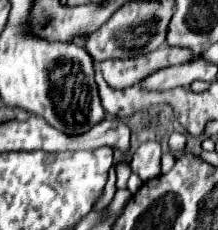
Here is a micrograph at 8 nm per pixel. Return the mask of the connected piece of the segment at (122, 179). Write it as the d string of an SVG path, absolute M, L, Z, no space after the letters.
M120 163L118 167L116 167L116 189L124 189L126 187L126 181L128 181L128 177L130 177L130 167L126 165L126 163Z

